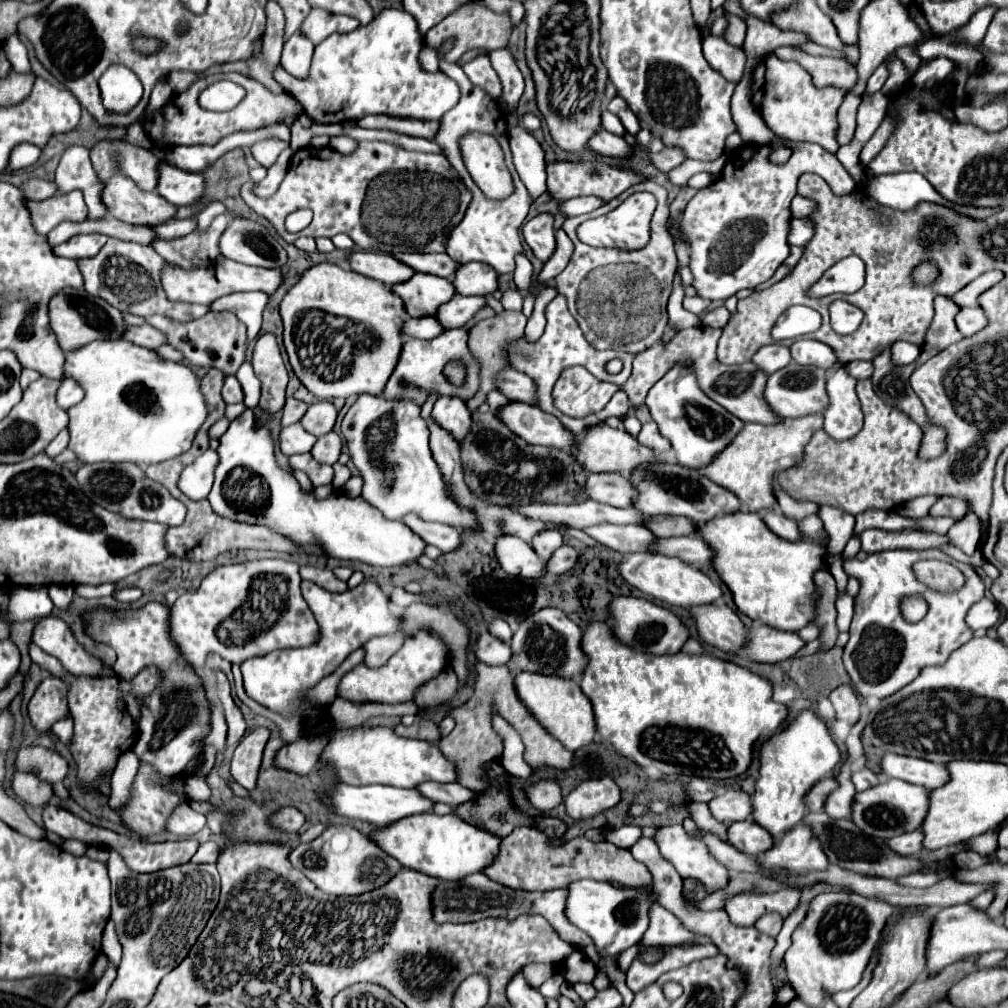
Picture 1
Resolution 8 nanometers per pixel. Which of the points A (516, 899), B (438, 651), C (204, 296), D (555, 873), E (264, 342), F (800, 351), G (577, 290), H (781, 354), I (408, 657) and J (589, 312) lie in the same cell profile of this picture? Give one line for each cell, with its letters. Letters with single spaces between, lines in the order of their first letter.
A
B I
C
D
E
F
G J
H

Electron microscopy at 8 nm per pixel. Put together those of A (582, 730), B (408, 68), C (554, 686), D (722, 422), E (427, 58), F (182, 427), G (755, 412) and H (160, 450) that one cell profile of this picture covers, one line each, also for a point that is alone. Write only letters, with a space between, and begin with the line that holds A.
A C
B
D
E
F H
G

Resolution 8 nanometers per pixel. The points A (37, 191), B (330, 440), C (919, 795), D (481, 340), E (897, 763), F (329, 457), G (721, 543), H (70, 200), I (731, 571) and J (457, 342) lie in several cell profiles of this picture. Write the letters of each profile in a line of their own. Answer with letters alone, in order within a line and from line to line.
A
B F
C
D
E
G I
H
J

